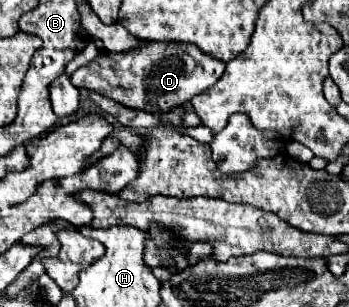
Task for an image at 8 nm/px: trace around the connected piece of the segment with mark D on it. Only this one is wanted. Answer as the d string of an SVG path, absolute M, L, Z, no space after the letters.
M145 41L141 47L111 53L101 51L89 65L79 67L71 81L79 89L93 89L109 99L115 99L127 107L143 109L147 113L171 111L187 103L195 93L203 93L223 75L225 63L209 53L203 53L193 43L175 41Z

